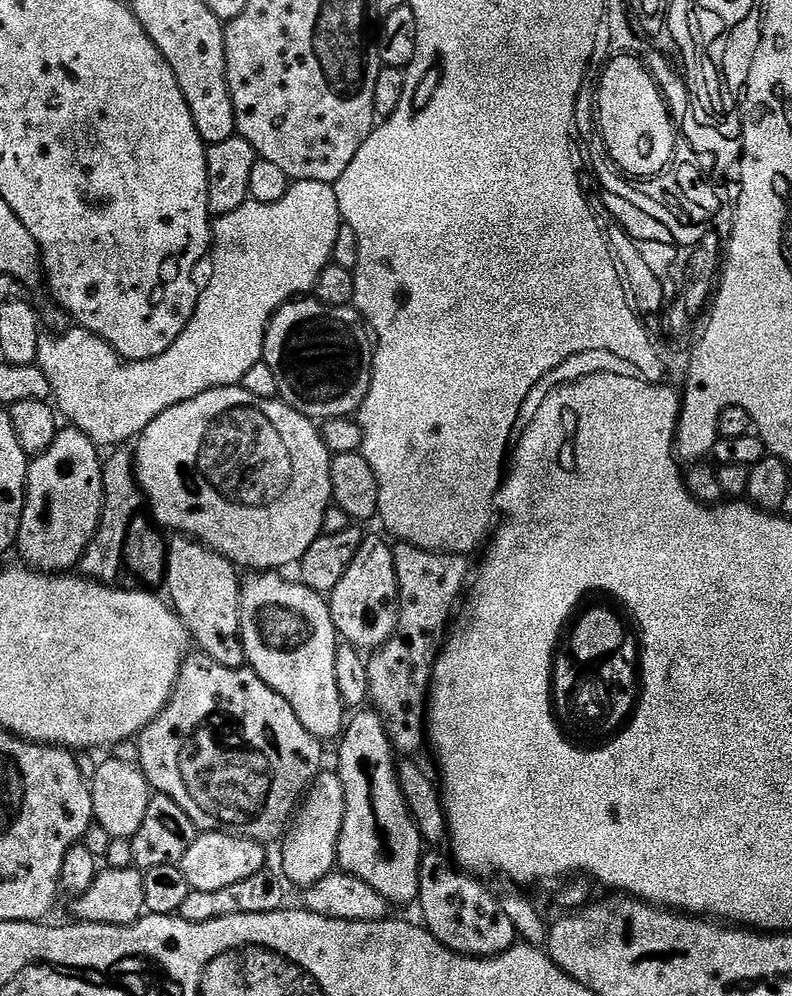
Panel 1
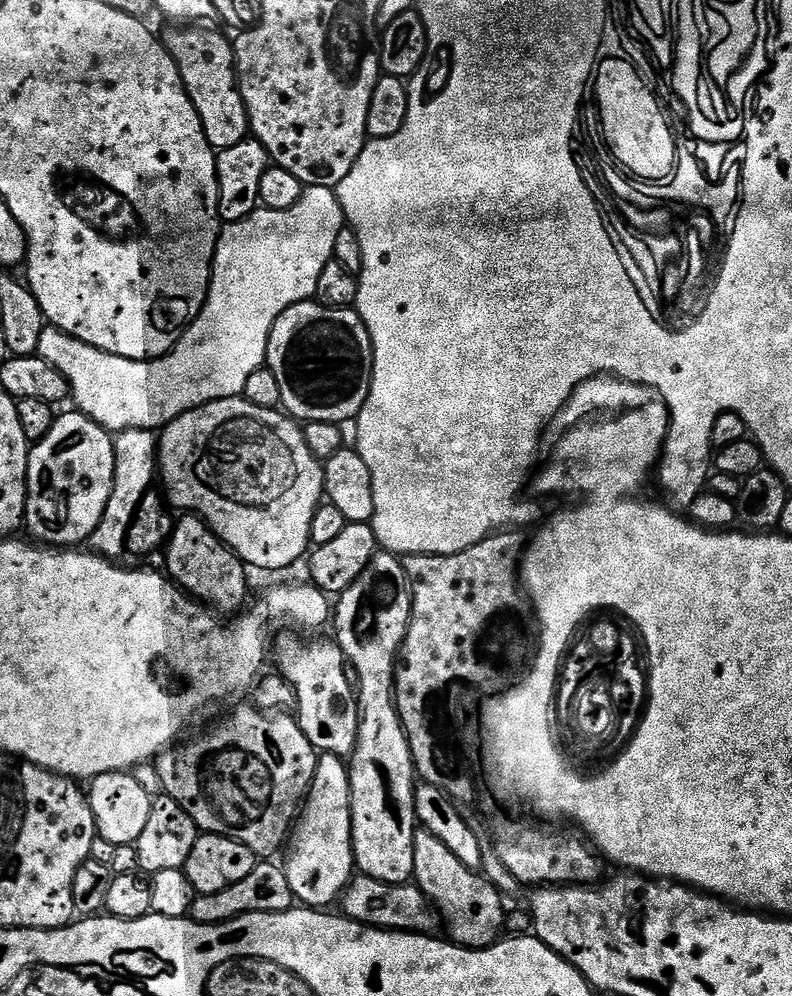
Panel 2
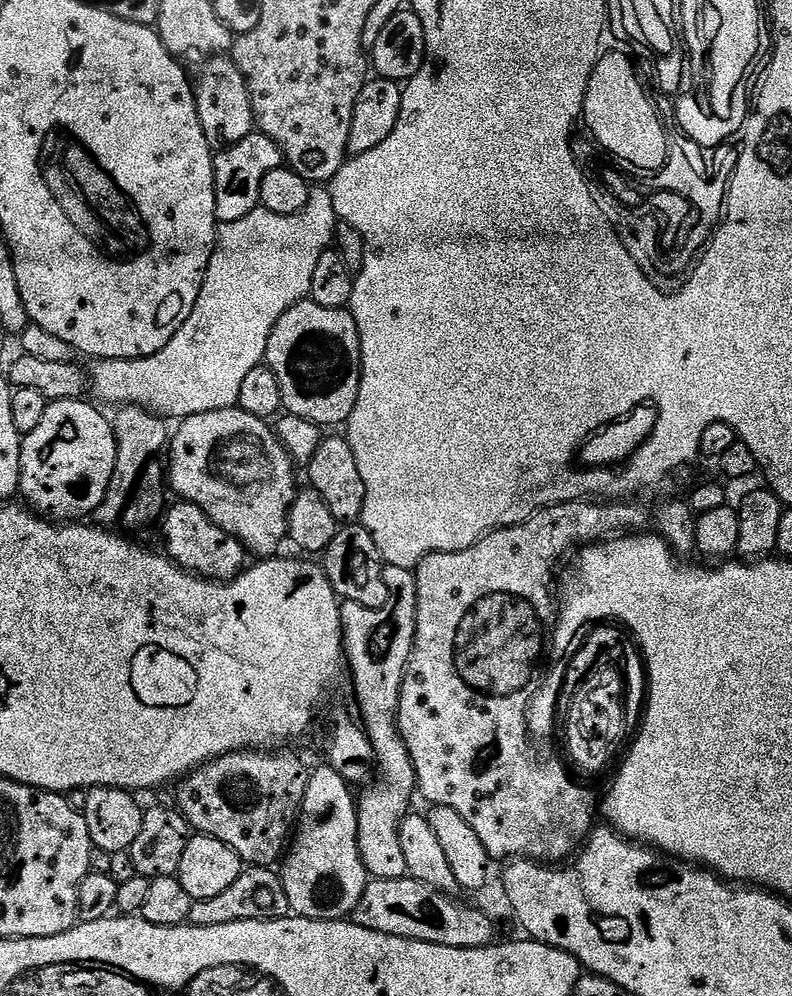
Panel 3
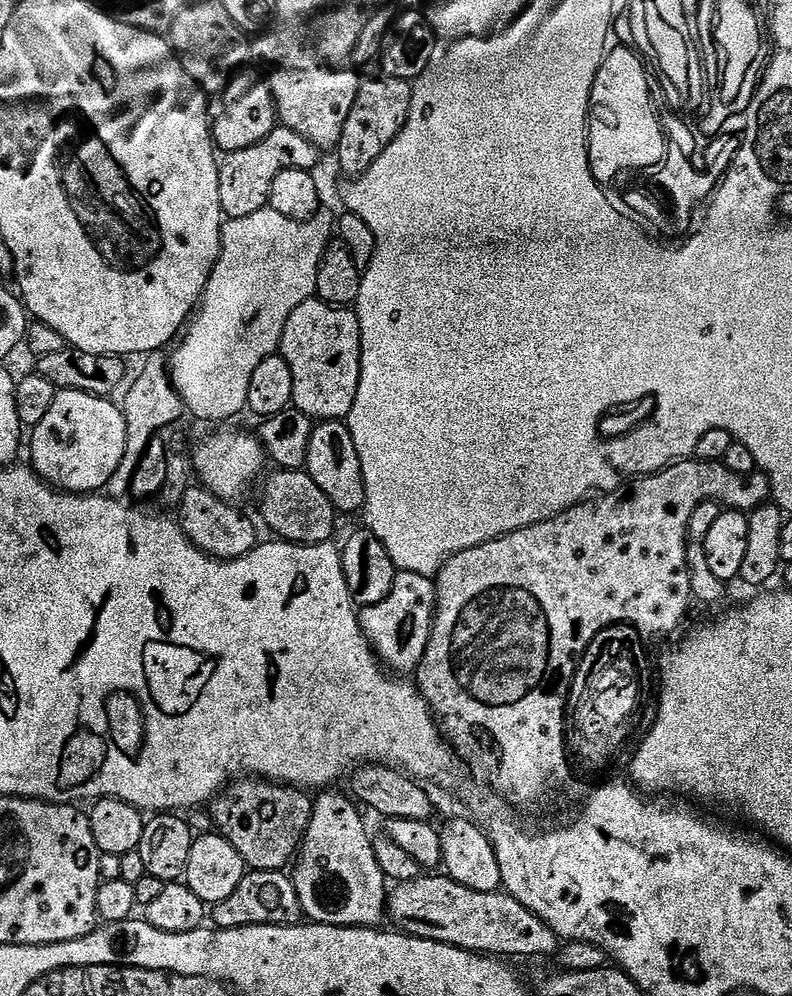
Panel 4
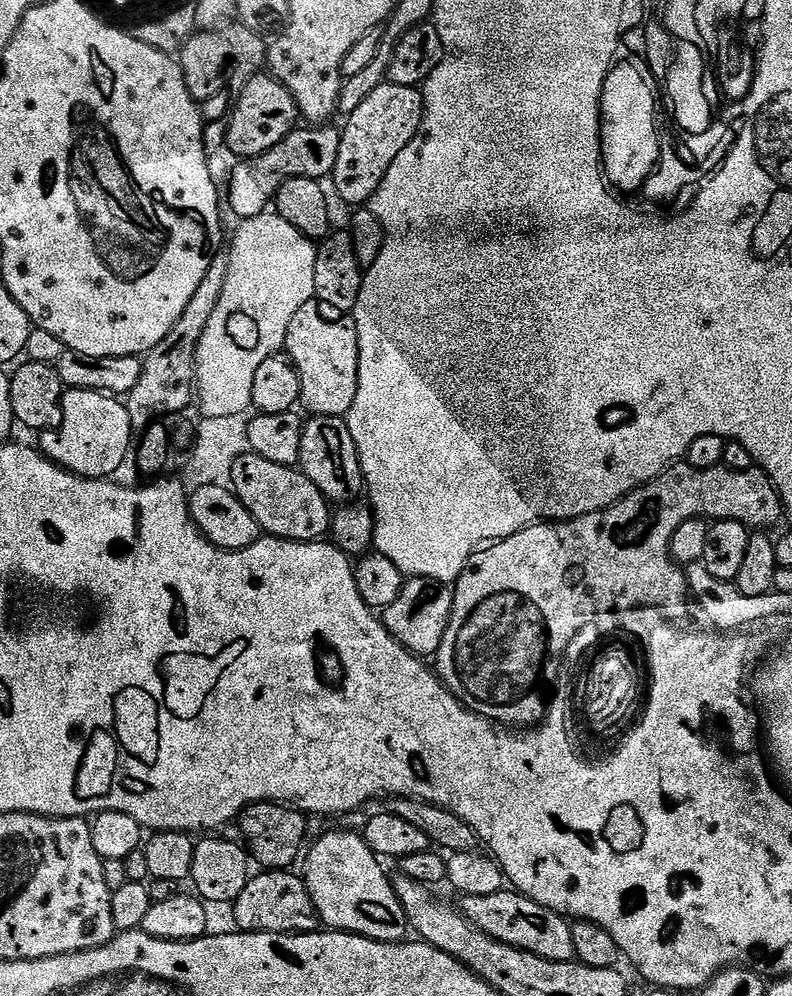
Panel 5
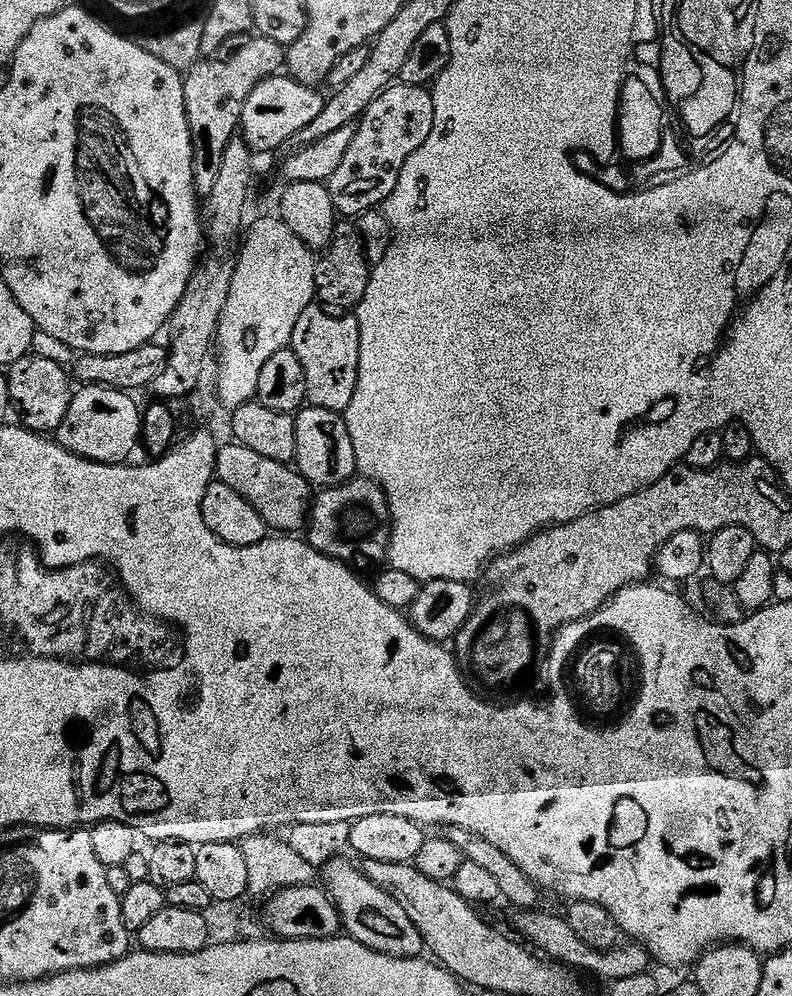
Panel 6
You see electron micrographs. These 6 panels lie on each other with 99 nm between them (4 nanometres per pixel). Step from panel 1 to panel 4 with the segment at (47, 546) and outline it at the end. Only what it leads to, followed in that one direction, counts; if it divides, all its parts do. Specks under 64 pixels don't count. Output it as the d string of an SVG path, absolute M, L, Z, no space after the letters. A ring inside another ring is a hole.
M57 391L54 406L50 406L46 418L31 429L32 461L31 467L40 475L41 480L51 484L58 492L73 494L96 494L107 489L114 470L122 466L126 454L126 418L119 407L112 405L111 399L102 396L91 396L85 392Z

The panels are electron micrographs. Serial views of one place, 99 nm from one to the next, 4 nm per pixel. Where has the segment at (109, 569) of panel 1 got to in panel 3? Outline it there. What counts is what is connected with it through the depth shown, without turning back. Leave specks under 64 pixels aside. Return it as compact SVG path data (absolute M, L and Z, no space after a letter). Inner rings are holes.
M129 404L119 409L120 413L114 416L116 429L116 441L118 442L118 462L114 466L114 478L110 478L110 490L104 499L102 516L108 520L119 521L124 515L124 508L128 505L128 497L131 496L140 480L142 470L153 458L159 457L160 452L169 447L170 428L169 421L163 416L141 408L139 404Z

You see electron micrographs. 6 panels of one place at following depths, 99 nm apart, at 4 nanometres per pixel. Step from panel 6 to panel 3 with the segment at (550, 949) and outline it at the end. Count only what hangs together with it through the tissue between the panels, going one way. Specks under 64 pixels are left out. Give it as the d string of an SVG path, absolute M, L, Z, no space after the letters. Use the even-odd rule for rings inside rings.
M411 875L393 880L369 879L368 886L364 891L364 897L356 907L354 913L355 923L361 924L382 934L401 936L411 940L422 942L434 942L438 946L454 946L455 948L484 948L487 944L497 939L496 924L480 908L467 904L464 900L455 900L455 895L442 892L440 889L430 886L425 880L418 880Z

